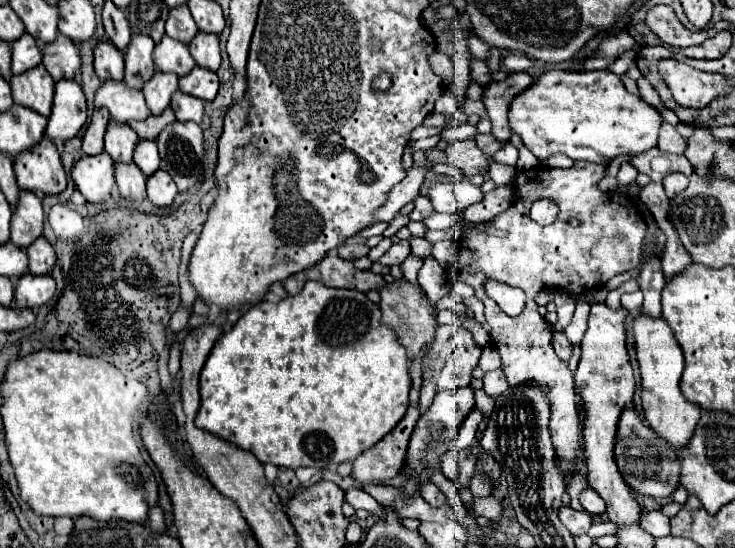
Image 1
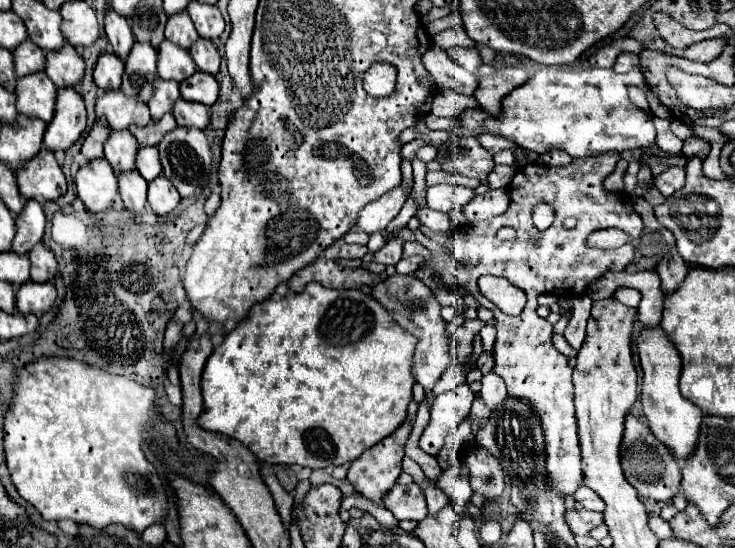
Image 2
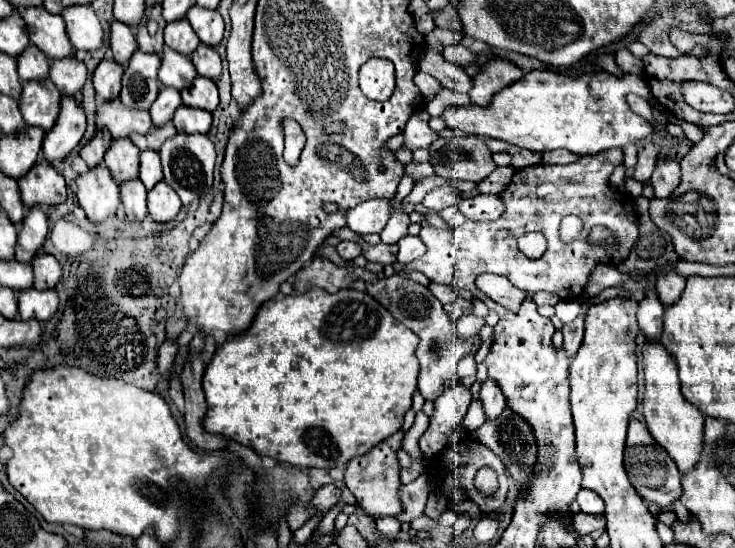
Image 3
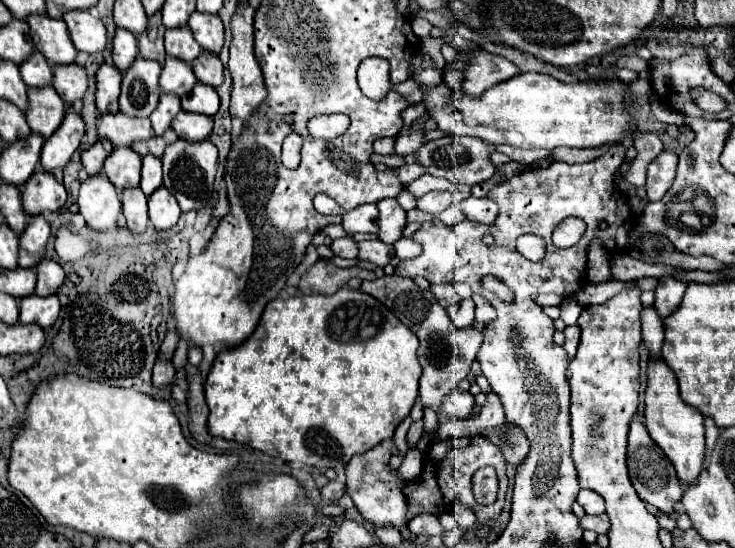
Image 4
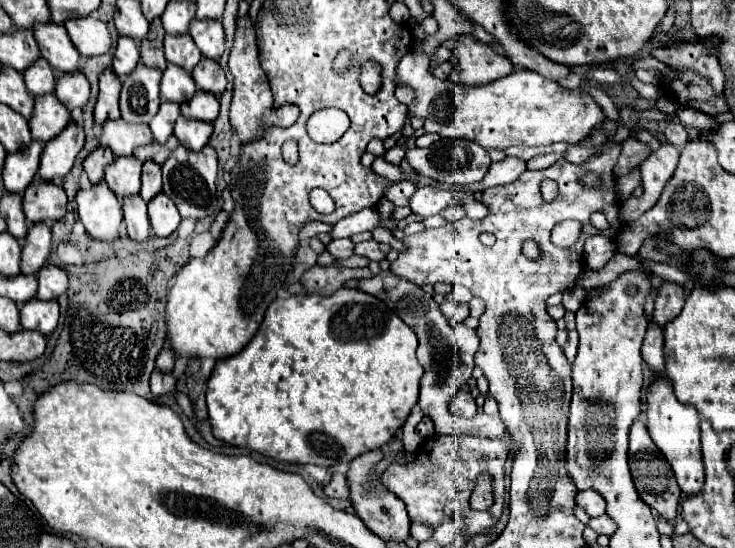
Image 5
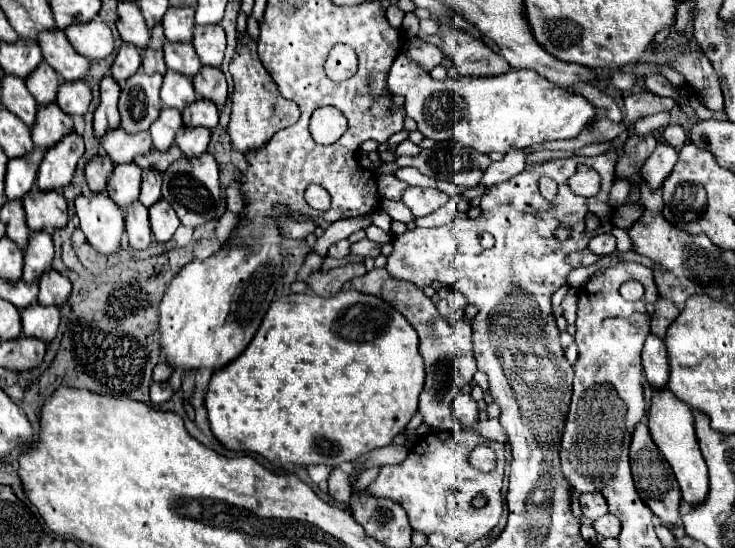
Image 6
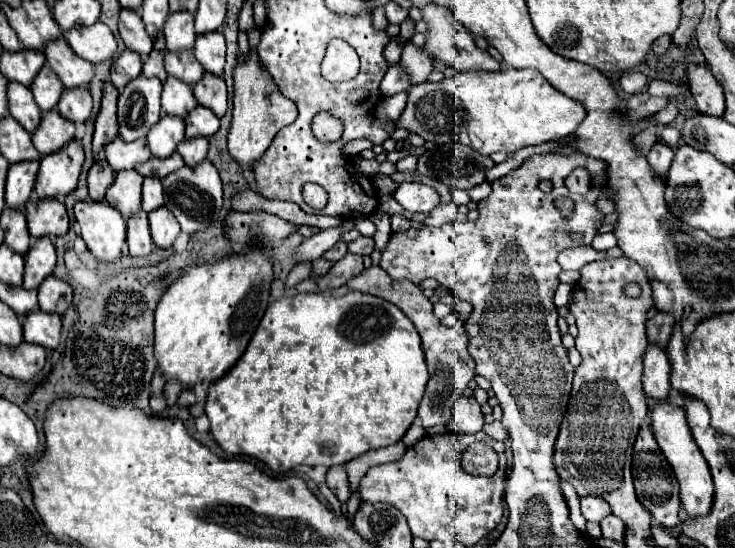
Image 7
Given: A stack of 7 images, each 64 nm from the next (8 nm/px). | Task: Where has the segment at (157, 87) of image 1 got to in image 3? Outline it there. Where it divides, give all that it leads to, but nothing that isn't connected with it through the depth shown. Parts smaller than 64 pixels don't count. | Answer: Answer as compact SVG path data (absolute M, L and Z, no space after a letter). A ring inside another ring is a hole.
M162 88L156 102L150 108L150 116L156 128L162 128L168 120L172 120L176 108L182 104L180 100L180 92L176 92L176 88Z

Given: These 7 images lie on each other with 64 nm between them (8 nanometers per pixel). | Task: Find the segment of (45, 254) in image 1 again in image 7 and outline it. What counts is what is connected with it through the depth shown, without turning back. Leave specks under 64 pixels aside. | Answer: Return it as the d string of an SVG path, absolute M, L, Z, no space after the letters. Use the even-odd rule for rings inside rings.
M50 276L38 288L38 302L40 302L42 312L64 316L68 306L72 304L72 288L70 288L70 284Z

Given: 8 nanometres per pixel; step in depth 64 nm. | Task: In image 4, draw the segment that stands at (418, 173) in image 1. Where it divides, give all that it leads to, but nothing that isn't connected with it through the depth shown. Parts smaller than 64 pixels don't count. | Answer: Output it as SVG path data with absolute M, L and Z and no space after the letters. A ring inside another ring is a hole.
M364 204L346 212L342 220L342 228L348 234L354 232L378 232L378 208L376 204Z

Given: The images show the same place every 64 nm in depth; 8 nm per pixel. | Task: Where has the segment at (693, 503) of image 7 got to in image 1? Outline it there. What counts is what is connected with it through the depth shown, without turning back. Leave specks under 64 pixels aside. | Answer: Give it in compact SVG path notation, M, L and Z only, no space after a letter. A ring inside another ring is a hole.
M638 316L634 322L636 352L642 374L642 408L650 428L668 442L670 448L680 452L692 440L694 428L700 420L700 406L688 402L680 392L680 376L684 368L682 350L672 336L672 330L664 324L664 318L650 320L648 316Z

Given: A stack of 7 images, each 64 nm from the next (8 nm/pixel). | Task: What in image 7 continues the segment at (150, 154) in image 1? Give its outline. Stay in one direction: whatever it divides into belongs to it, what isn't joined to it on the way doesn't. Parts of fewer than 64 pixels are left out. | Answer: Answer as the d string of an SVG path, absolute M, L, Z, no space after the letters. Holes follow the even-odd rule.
M144 178L144 190L142 190L142 210L152 212L164 206L164 196L162 196L162 182Z

